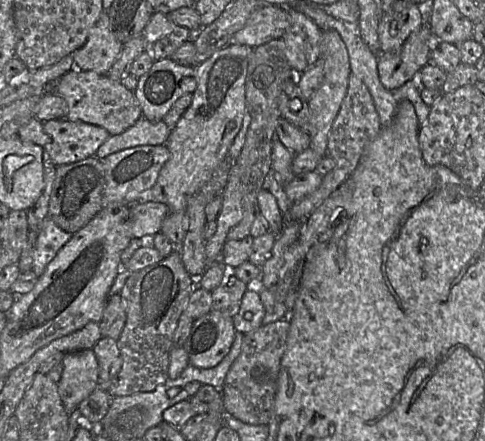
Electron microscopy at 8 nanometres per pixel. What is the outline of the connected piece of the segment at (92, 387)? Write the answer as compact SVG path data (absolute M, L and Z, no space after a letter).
M92 349L64 354L58 392L68 415L98 388L98 363Z

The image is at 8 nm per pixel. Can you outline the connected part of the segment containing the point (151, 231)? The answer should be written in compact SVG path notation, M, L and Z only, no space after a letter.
M139 201L130 206L131 232L133 238L155 235L161 231L168 207L160 202Z

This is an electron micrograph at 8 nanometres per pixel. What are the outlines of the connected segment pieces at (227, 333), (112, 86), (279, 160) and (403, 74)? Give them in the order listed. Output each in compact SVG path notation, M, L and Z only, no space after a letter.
M218 311L196 319L183 345L189 364L202 369L215 367L229 353L235 334L233 317Z
M73 68L53 85L53 92L64 98L68 105L66 119L102 127L110 135L121 134L142 116L134 93L125 88L120 81L109 78L107 74Z
M277 138L272 143L272 163L263 183L263 189L268 190L276 199L284 218L288 218L292 203L289 201L285 188L295 177L292 162L295 154L286 148Z
M428 24L413 32L396 51L378 54L378 73L382 85L393 90L412 79L431 62L432 46L438 41Z

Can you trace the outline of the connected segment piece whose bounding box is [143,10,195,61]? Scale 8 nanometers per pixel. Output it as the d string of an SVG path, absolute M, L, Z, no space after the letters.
M155 10L143 31L144 51L154 60L169 58L183 43L193 39L195 33L176 25L167 12Z

